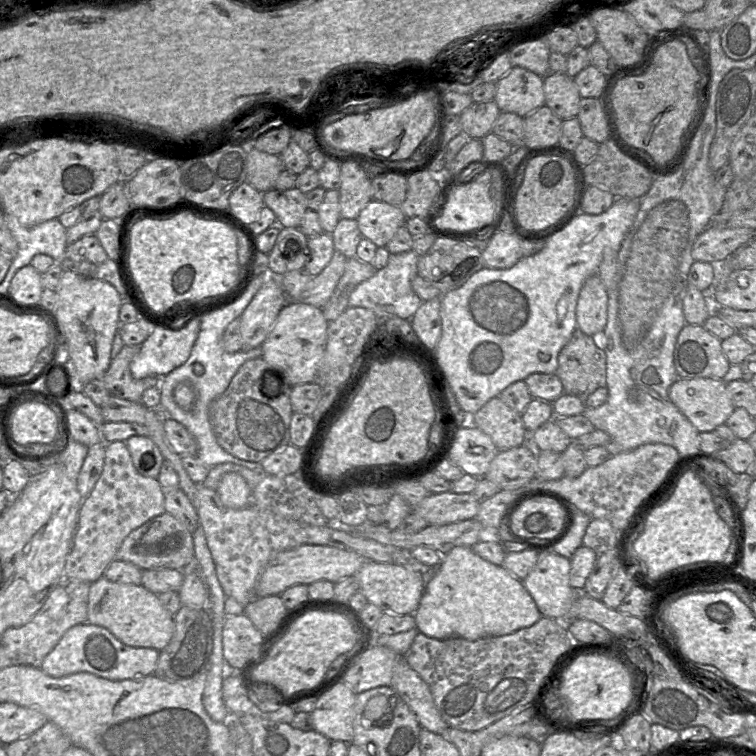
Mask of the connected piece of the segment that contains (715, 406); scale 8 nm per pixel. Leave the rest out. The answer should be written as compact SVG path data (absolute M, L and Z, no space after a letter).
M678 378L669 388L669 398L700 433L715 431L735 410L723 379Z

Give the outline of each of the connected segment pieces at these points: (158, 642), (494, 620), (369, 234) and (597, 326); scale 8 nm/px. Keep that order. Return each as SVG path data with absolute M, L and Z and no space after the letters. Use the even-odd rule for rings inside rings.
M101 577L91 583L87 622L108 629L125 645L162 651L174 633L174 615L161 604L157 594L143 585L117 583Z
M457 546L451 549L442 556L436 573L425 575L424 592L414 612L419 633L438 640L455 638L477 640L483 637L503 636L535 624L541 616L536 603L524 587L523 581L516 578L503 566L481 558L468 546Z
M372 199L360 212L357 223L363 238L386 247L406 220L401 207Z
M593 275L583 284L576 306L577 328L589 336L603 333L607 324L608 291L599 277Z

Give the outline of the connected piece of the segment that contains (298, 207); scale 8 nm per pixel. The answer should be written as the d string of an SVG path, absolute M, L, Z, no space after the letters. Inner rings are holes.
M297 188L262 193L264 206L273 211L276 223L281 228L300 228L308 210L306 195Z

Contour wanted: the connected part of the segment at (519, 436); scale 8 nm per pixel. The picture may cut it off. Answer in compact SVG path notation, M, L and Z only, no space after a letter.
M499 396L491 398L474 415L470 423L490 436L499 450L507 450L528 442L521 413L508 406Z

